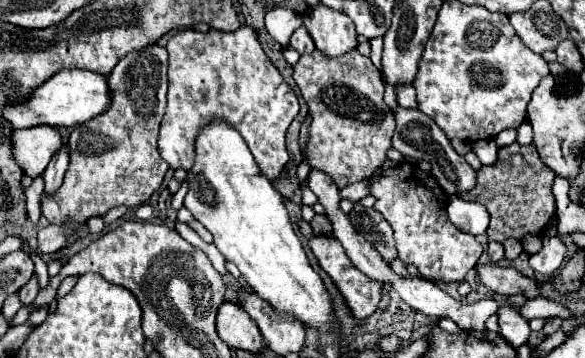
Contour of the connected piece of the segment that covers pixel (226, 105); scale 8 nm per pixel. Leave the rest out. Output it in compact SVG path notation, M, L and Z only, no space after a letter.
M241 25L239 29L229 33L217 29L209 29L207 33L185 29L169 39L167 51L169 51L169 93L167 93L167 111L159 131L161 157L173 169L187 171L193 165L193 139L197 137L197 131L201 131L201 127L209 123L209 119L225 119L227 123L237 127L237 131L241 131L263 175L267 175L267 179L271 181L279 177L285 163L289 161L285 147L285 133L291 121L299 113L299 101L293 89L285 85L277 67L265 55L261 43L257 41L255 31L249 25Z

